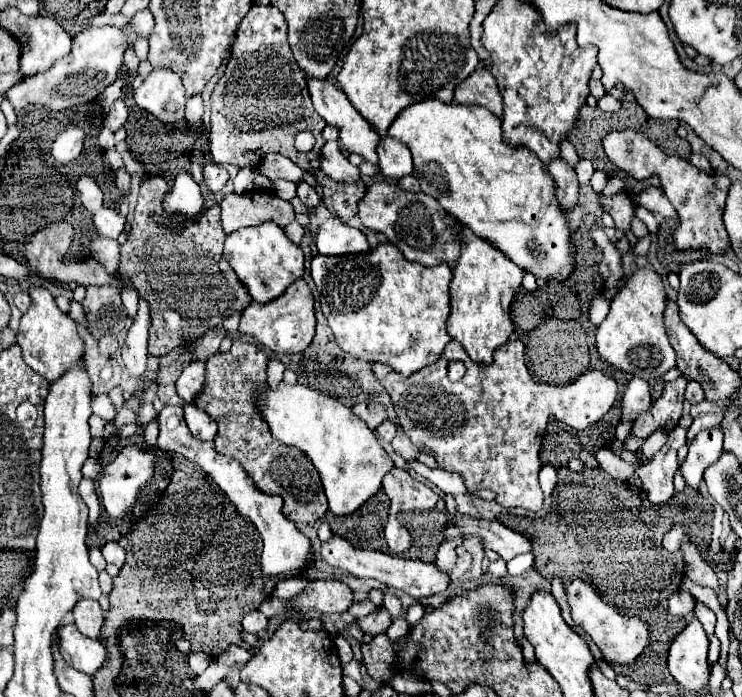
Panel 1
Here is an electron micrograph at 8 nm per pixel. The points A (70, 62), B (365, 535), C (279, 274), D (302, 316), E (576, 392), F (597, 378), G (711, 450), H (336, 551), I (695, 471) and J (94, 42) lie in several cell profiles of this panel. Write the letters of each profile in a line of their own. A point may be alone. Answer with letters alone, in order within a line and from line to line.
A J
B
C
D
E F
G I
H

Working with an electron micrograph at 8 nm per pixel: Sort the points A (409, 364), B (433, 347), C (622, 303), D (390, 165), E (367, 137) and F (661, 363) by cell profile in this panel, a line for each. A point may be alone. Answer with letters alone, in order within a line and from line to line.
A B
C F
D
E

